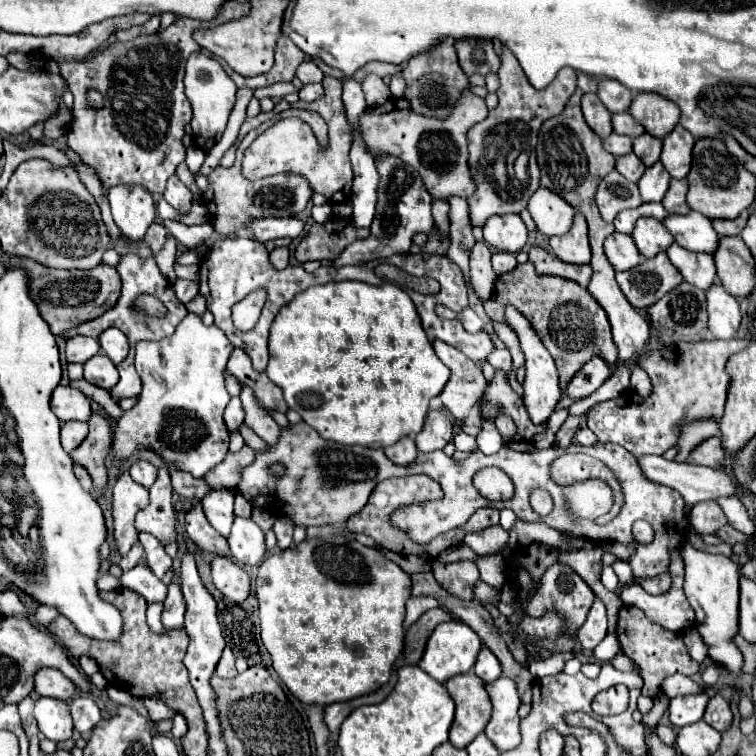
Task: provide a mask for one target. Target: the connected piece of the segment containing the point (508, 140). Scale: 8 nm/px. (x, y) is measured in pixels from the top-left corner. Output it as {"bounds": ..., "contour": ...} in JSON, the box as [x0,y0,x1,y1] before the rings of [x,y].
{"bounds":[468,48,576,226],"contour":[[[502,48],[502,66],[498,70],[498,78],[500,78],[500,88],[498,88],[498,106],[488,114],[486,120],[478,122],[470,132],[468,132],[468,150],[470,150],[470,170],[474,170],[474,180],[478,184],[478,192],[474,192],[474,196],[470,196],[468,204],[470,204],[470,220],[472,226],[482,226],[486,222],[486,218],[494,216],[494,214],[502,214],[502,212],[520,212],[526,208],[530,196],[538,190],[538,182],[540,182],[540,170],[536,164],[536,134],[542,126],[542,122],[546,122],[552,116],[558,116],[568,98],[574,94],[576,90],[576,70],[572,68],[562,68],[562,72],[558,72],[558,76],[554,78],[554,82],[550,86],[546,86],[544,90],[536,90],[528,78],[524,76],[524,70],[520,68],[518,60],[514,58],[514,54],[508,48]]]}

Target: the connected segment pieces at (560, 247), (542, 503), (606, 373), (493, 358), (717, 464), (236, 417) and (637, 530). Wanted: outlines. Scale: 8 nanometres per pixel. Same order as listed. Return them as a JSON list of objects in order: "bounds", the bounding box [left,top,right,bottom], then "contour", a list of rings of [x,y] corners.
[{"bounds":[550,212,590,264],"contour":[[[580,212],[574,216],[572,228],[562,236],[552,236],[550,246],[554,254],[570,264],[590,264],[590,244],[588,244],[588,226]]]},{"bounds":[530,490,552,516],"contour":[[[534,490],[530,496],[530,504],[540,516],[546,516],[552,512],[552,496],[546,490]]]},{"bounds":[566,358,610,400],"contour":[[[592,358],[588,360],[576,374],[574,378],[568,382],[566,386],[566,396],[580,400],[586,398],[588,394],[592,394],[594,390],[598,390],[606,380],[610,378],[610,368],[602,358]]]},{"bounds":[490,350,512,378],"contour":[[[494,350],[490,354],[490,364],[496,372],[502,372],[506,378],[510,376],[512,372],[512,356],[508,350]]]},{"bounds":[690,436,726,468],"contour":[[[714,436],[712,440],[702,442],[690,456],[692,464],[702,464],[710,468],[724,468],[726,466],[726,454],[722,452],[720,440]]]},{"bounds":[224,404,245,432],"contour":[[[228,404],[224,411],[224,421],[230,432],[237,431],[244,422],[245,413],[241,404]]]},{"bounds":[632,521,654,544],"contour":[[[637,521],[632,526],[632,534],[634,534],[634,540],[640,542],[640,544],[648,544],[654,540],[654,530],[652,526],[645,521]]]}]

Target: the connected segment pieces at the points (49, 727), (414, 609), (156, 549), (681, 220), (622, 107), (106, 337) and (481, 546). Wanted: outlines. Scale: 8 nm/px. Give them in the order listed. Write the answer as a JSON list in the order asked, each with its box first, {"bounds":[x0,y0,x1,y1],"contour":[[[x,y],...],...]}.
[{"bounds":[36,698,72,742],"contour":[[[40,698],[36,702],[36,720],[40,732],[52,740],[52,742],[64,742],[72,738],[72,716],[70,716],[70,706],[64,700],[56,698]]]},{"bounds":[403,596,438,630],"contour":[[[412,596],[409,598],[406,604],[406,616],[403,622],[405,630],[408,628],[430,608],[438,606],[438,600],[436,598],[430,598],[430,596]]]},{"bounds":[138,532,172,580],"contour":[[[140,532],[138,538],[147,552],[148,565],[160,580],[172,568],[172,558],[164,552],[164,546],[148,532]]]},{"bounds":[664,212,718,254],"contour":[[[688,212],[684,216],[668,216],[664,220],[666,228],[672,232],[676,244],[692,252],[714,254],[718,248],[718,234],[710,220],[698,212]]]},{"bounds":[598,80,632,114],"contour":[[[600,80],[598,98],[612,114],[616,114],[616,112],[626,112],[630,108],[632,92],[626,86],[618,84],[616,80]]]},{"bounds":[100,328,128,364],"contour":[[[108,328],[104,330],[100,336],[100,346],[102,346],[102,352],[114,362],[114,364],[120,364],[126,356],[128,356],[128,338],[126,334],[122,334],[118,328]]]},{"bounds":[464,524,508,554],"contour":[[[496,524],[490,528],[484,528],[482,532],[466,534],[464,542],[476,552],[476,554],[496,554],[502,552],[508,544],[508,532]]]}]

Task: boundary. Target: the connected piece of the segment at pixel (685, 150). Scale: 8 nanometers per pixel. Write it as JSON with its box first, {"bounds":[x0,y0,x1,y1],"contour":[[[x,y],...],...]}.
{"bounds":[660,124,696,180],"contour":[[[680,124],[664,138],[660,162],[664,164],[664,168],[668,170],[668,174],[672,178],[682,180],[690,172],[694,142],[696,142],[694,136],[690,132],[686,132],[686,128],[682,128]]]}

